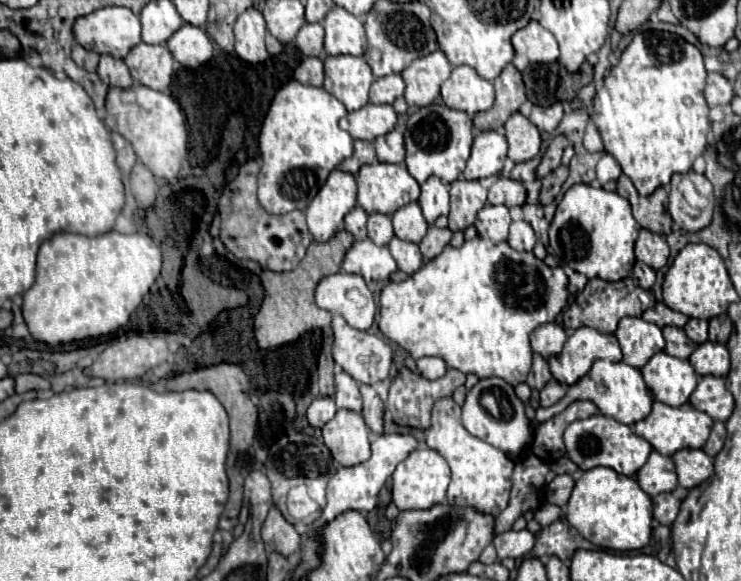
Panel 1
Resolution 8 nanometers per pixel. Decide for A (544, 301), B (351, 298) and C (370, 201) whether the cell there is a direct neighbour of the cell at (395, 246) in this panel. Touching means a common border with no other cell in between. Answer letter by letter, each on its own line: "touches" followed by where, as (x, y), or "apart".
A: touches (418, 269)
B: apart
C: apart

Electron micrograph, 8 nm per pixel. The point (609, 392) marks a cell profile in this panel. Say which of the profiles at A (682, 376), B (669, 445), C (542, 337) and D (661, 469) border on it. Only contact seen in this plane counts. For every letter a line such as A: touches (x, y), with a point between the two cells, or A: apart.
A: touches (646, 385)
B: touches (645, 416)
C: apart
D: apart

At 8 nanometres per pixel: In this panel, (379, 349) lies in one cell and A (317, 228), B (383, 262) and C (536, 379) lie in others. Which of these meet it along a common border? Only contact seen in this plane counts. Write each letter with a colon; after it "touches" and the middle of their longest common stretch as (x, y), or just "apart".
A: apart
B: apart
C: apart

